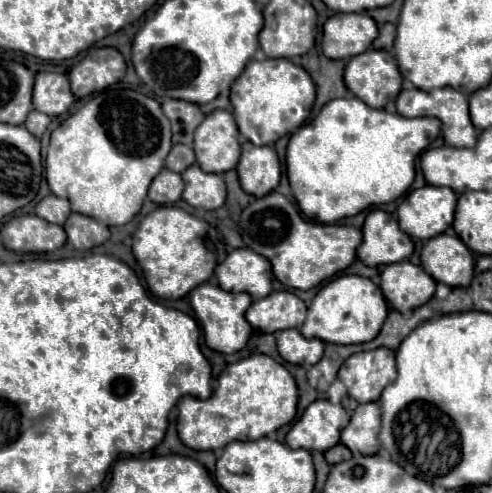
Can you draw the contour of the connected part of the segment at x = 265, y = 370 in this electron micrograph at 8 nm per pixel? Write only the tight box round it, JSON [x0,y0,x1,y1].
[178,354,298,450]

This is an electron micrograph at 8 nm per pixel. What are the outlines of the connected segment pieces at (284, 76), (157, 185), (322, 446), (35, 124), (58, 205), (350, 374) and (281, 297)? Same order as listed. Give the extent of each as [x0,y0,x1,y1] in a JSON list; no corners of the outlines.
[[230,60,316,144],[148,168,184,204],[286,400,350,452],[24,110,50,138],[36,194,70,224],[338,348,394,404],[246,292,306,334]]

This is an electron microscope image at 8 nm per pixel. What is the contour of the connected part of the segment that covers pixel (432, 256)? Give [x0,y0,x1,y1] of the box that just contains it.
[422,234,474,286]

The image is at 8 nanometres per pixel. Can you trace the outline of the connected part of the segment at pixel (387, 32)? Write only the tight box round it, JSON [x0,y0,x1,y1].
[374,24,396,50]

